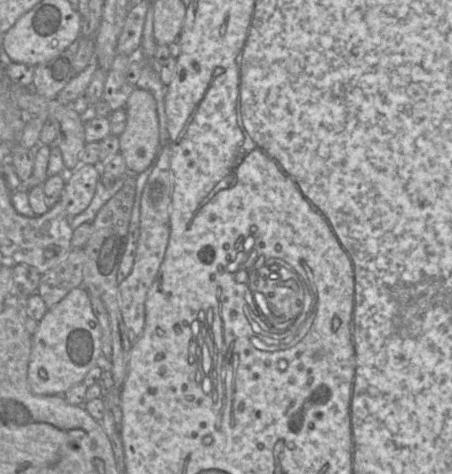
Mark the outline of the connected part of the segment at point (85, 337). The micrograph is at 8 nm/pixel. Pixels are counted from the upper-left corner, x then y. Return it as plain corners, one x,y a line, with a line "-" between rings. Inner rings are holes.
83,287
72,289
60,302
49,308
38,321
32,336
28,383
38,395
62,395
82,383
95,366
102,367
102,331

